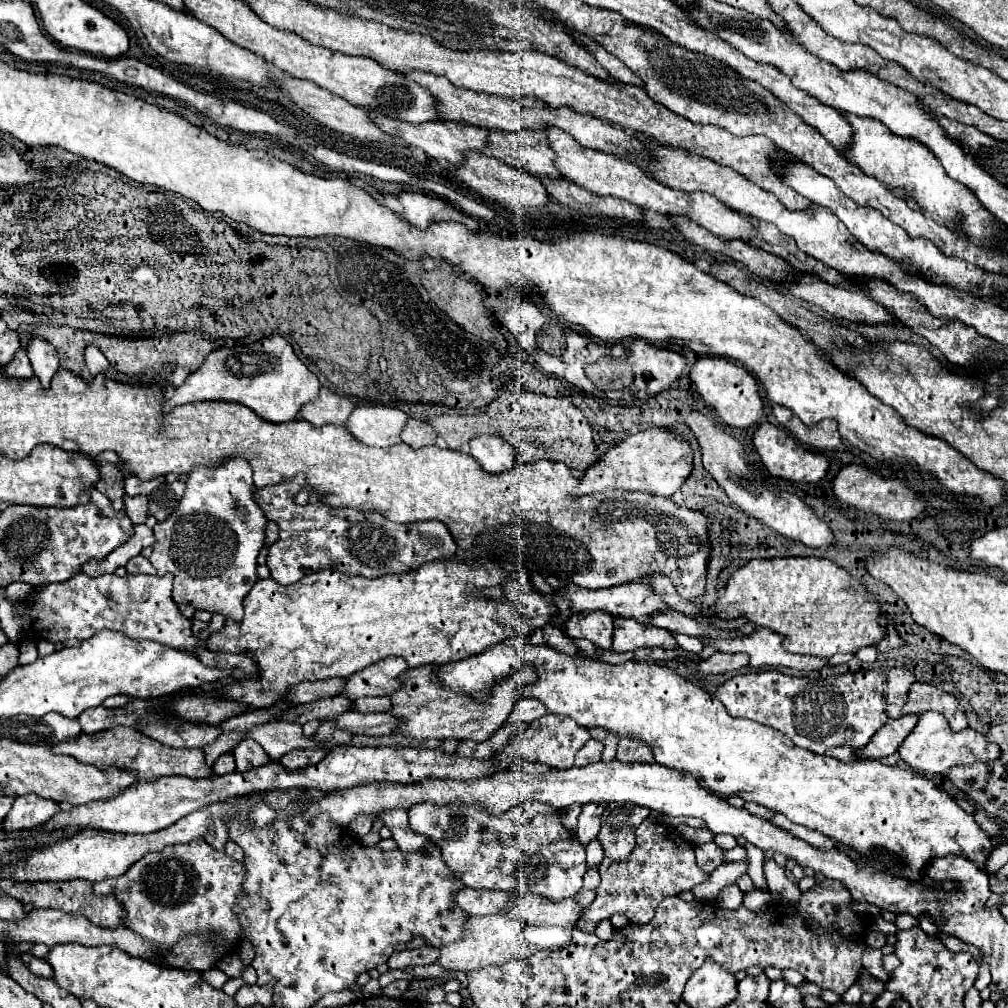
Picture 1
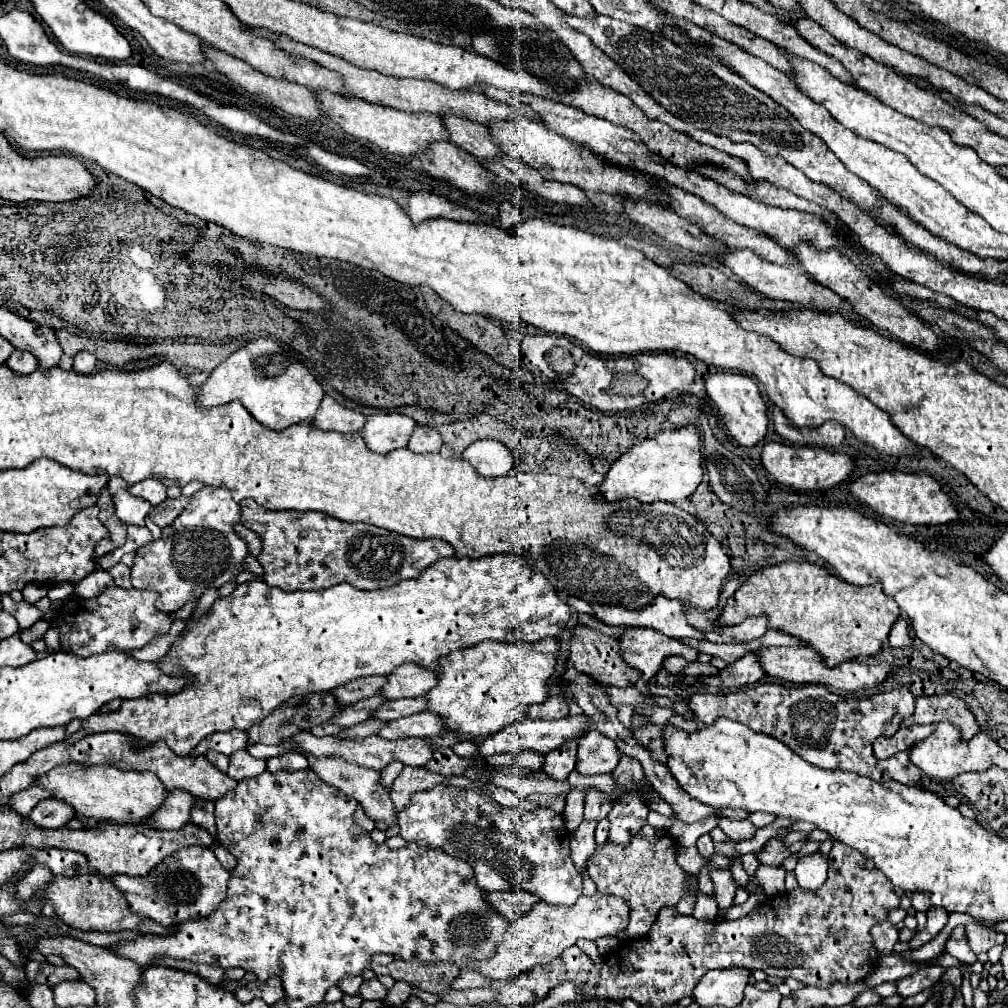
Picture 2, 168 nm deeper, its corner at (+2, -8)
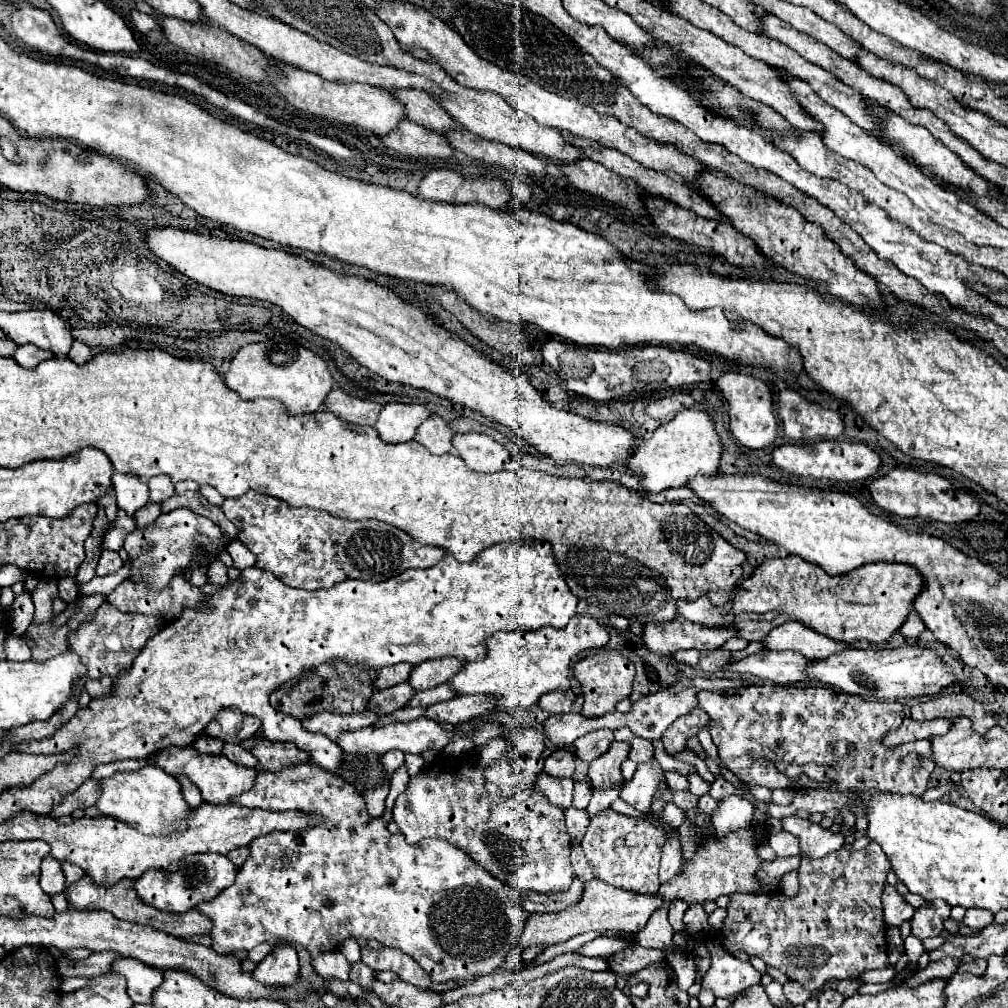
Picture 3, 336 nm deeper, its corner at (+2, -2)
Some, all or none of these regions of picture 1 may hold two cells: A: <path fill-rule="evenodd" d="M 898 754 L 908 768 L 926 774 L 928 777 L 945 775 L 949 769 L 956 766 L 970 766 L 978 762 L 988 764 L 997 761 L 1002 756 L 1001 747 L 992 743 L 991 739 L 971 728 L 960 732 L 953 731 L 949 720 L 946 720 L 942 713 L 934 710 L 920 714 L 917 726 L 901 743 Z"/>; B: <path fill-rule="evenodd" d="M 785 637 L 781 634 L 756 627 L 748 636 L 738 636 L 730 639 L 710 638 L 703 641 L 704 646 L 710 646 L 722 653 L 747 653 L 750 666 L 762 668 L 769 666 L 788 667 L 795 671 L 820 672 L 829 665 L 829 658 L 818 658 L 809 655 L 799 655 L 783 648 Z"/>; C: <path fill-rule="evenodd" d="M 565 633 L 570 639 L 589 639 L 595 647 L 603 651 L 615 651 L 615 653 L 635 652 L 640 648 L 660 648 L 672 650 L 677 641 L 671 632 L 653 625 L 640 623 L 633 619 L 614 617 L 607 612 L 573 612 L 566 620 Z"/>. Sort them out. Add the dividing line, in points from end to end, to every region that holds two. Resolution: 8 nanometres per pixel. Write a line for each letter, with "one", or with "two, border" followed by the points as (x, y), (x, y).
A: one
B: one
C: two, border (614, 617), (611, 638), (612, 649)

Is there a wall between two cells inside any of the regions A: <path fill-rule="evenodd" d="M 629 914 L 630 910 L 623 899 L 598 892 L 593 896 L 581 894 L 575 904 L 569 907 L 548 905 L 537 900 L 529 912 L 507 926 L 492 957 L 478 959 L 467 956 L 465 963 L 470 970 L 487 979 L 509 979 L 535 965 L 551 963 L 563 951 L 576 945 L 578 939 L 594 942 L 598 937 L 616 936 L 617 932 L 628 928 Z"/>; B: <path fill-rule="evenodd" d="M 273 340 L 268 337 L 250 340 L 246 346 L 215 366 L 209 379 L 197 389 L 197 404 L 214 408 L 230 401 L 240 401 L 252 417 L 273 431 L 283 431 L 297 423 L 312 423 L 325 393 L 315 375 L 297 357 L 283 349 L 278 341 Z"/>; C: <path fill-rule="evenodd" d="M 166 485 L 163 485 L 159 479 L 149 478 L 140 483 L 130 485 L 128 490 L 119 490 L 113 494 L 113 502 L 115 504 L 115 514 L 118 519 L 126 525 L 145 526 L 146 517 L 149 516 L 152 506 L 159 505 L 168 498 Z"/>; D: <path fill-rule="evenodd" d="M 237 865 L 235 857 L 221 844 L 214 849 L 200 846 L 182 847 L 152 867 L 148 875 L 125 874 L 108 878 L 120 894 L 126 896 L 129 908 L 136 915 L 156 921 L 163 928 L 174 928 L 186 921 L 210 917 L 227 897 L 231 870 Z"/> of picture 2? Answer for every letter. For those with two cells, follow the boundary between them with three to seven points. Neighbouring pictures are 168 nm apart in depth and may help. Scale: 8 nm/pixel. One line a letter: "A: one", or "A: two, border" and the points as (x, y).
A: one
B: one
C: two, border (128, 490), (129, 493), (145, 499), (151, 506)
D: two, border (212, 850), (214, 856), (230, 872)

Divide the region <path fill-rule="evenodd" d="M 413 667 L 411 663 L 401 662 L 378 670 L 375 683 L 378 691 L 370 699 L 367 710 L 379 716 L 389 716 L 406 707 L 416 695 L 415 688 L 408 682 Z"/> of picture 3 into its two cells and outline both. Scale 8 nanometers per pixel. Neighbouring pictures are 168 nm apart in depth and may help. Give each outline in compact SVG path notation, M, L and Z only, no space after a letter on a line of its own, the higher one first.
M406 662L382 667L378 670L375 687L380 690L408 682L413 667L411 663Z
M409 682L386 687L373 694L367 710L379 716L389 716L401 707L406 707L413 695L416 695L415 688L411 687Z

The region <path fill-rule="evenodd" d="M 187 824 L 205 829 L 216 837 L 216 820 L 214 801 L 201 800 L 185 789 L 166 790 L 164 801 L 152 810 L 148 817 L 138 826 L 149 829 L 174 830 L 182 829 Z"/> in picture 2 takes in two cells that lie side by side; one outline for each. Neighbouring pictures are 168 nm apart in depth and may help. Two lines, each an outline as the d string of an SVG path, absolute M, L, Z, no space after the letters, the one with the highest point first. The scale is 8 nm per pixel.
M185 789L166 790L164 801L152 810L138 826L149 829L174 830L190 824L191 812L201 798Z
M201 800L201 803L195 804L195 808L191 812L190 824L205 829L211 836L216 837L217 830L214 817L214 801Z

